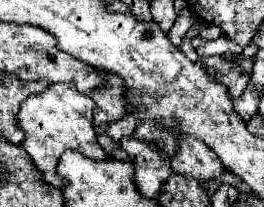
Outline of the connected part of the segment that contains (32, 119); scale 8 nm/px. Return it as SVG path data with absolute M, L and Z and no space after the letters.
M50 84L44 92L28 96L28 100L20 104L20 112L16 118L18 118L18 128L24 130L22 148L26 150L34 166L40 170L46 184L62 188L64 180L56 176L56 162L64 150L78 150L94 160L106 158L106 152L96 144L96 132L92 128L92 110L94 110L94 100L86 94L76 92L68 84Z

